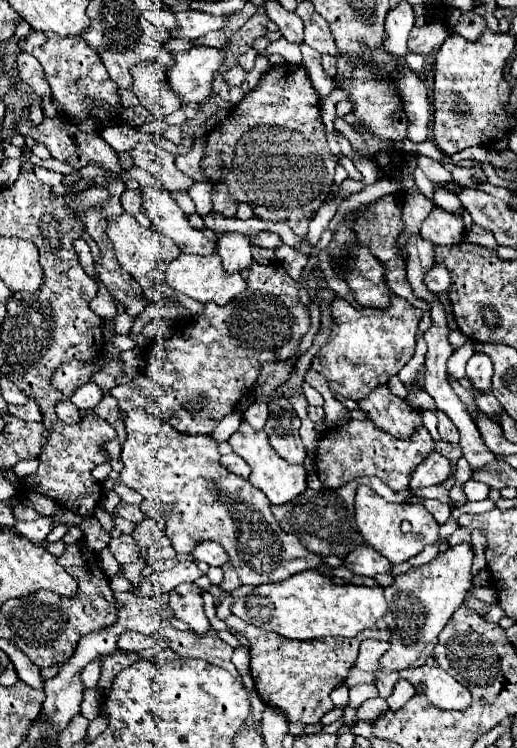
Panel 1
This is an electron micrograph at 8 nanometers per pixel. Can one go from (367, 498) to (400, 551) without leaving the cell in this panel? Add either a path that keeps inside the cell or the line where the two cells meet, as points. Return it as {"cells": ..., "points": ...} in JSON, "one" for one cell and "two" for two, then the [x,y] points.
{"cells":"one","points":[[386,538]]}

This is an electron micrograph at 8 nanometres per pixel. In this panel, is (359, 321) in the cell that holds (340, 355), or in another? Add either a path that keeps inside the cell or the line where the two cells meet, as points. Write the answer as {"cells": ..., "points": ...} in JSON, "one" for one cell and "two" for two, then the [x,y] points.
{"cells":"one","points":[[351,338]]}

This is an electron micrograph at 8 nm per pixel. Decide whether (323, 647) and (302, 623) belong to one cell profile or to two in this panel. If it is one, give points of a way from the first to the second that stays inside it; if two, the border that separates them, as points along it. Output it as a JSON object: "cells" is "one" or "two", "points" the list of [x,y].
{"cells":"two","points":[[232,615],[262,630],[272,631],[280,634],[280,636],[299,641],[325,637],[353,638],[364,630],[388,629]]}

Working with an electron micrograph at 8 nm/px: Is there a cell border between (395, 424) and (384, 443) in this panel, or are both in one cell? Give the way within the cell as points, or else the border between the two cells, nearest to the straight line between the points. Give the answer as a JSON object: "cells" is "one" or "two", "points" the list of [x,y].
{"cells":"two","points":[[368,419],[372,420],[380,430],[389,432],[400,440],[411,440],[411,437],[414,437],[418,428],[423,427]]}

